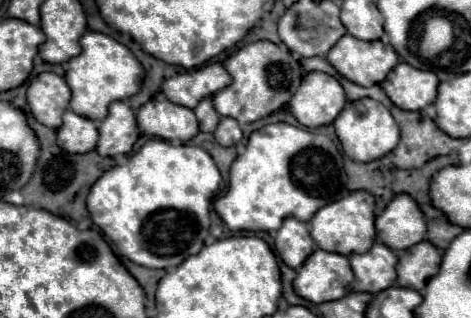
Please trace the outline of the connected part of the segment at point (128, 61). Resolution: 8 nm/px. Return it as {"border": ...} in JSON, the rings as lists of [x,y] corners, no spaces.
{"border":[[[87,30],[81,38],[81,48],[83,52],[69,60],[65,74],[65,80],[73,92],[71,110],[89,120],[103,120],[111,102],[125,100],[139,92],[143,80],[143,66],[129,48],[101,32]]]}

